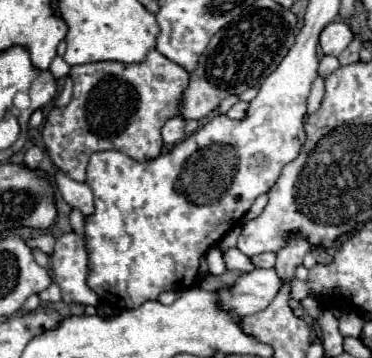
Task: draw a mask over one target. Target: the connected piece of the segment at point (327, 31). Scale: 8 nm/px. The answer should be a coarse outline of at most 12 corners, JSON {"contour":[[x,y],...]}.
{"contour":[[345,22],[327,24],[319,38],[325,54],[339,56],[353,40]]}

